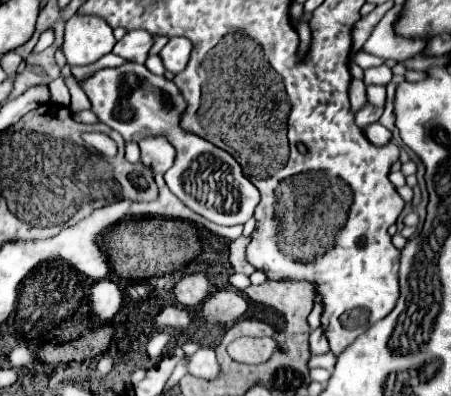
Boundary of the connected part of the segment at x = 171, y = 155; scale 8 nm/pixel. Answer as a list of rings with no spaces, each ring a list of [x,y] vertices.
[[[156,135],[156,137],[146,137],[140,143],[140,153],[142,153],[142,163],[152,167],[154,173],[166,173],[174,159],[176,159],[176,149],[174,145],[164,137],[164,135]]]

